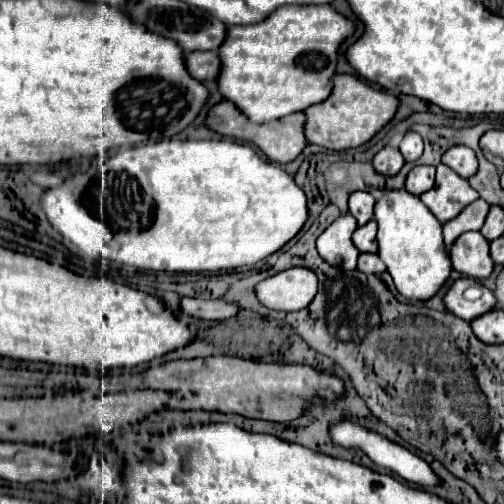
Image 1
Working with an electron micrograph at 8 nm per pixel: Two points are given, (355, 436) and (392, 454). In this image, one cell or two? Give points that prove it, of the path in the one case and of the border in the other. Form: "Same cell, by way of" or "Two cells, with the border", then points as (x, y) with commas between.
Same cell, by way of (374, 443)

